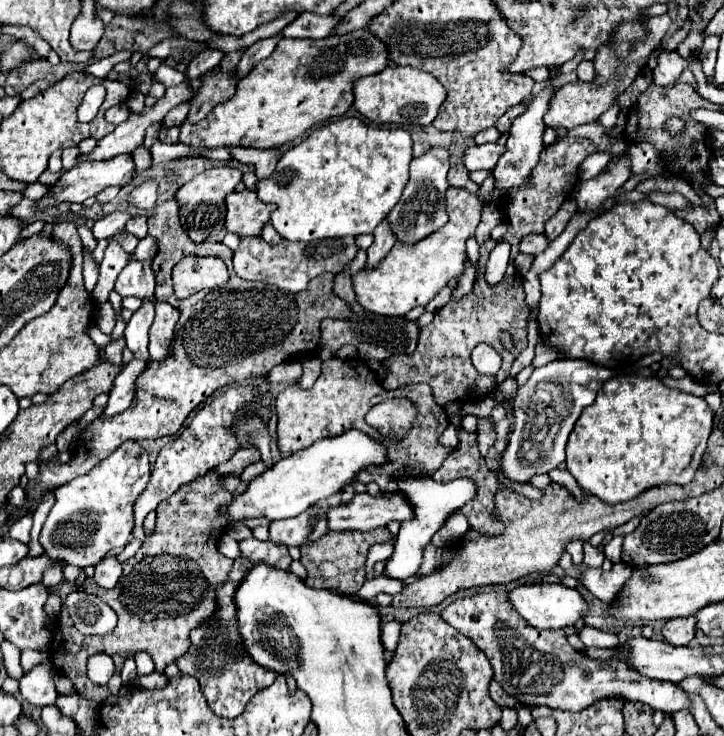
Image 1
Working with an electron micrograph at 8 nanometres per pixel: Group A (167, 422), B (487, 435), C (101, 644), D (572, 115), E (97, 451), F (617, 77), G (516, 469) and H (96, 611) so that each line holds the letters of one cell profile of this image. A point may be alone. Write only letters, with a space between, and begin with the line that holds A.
A E
B
C
D F
G
H

